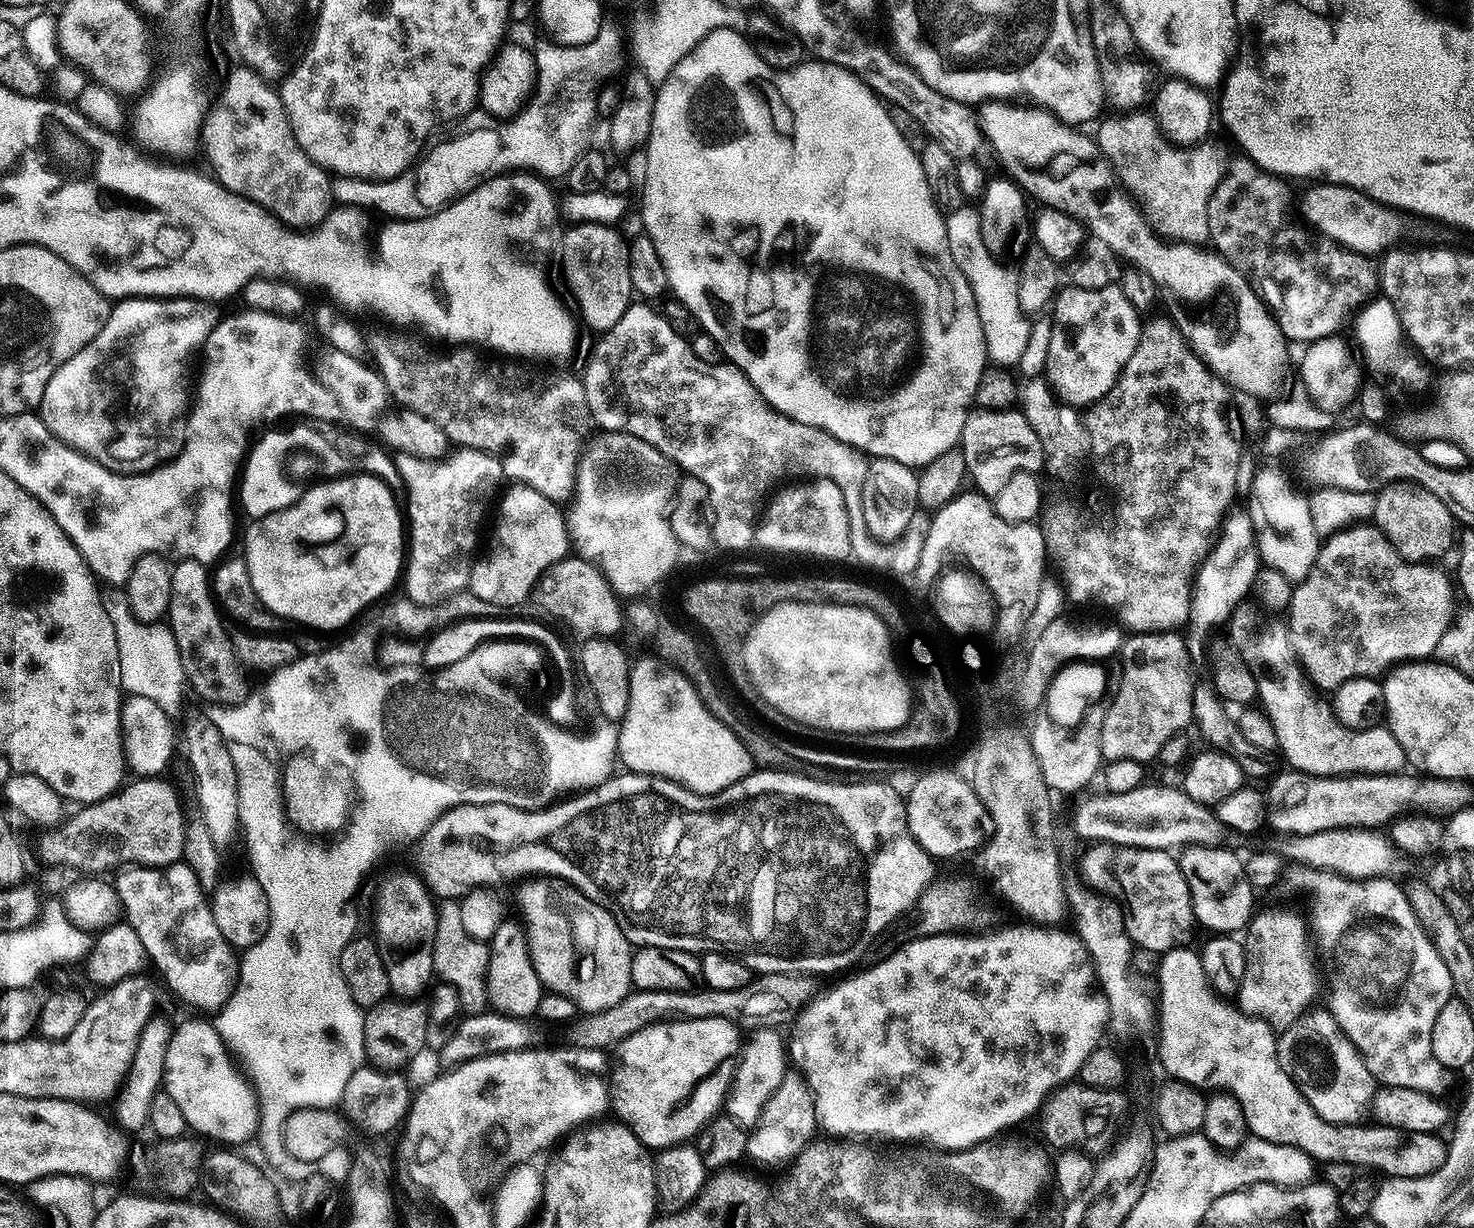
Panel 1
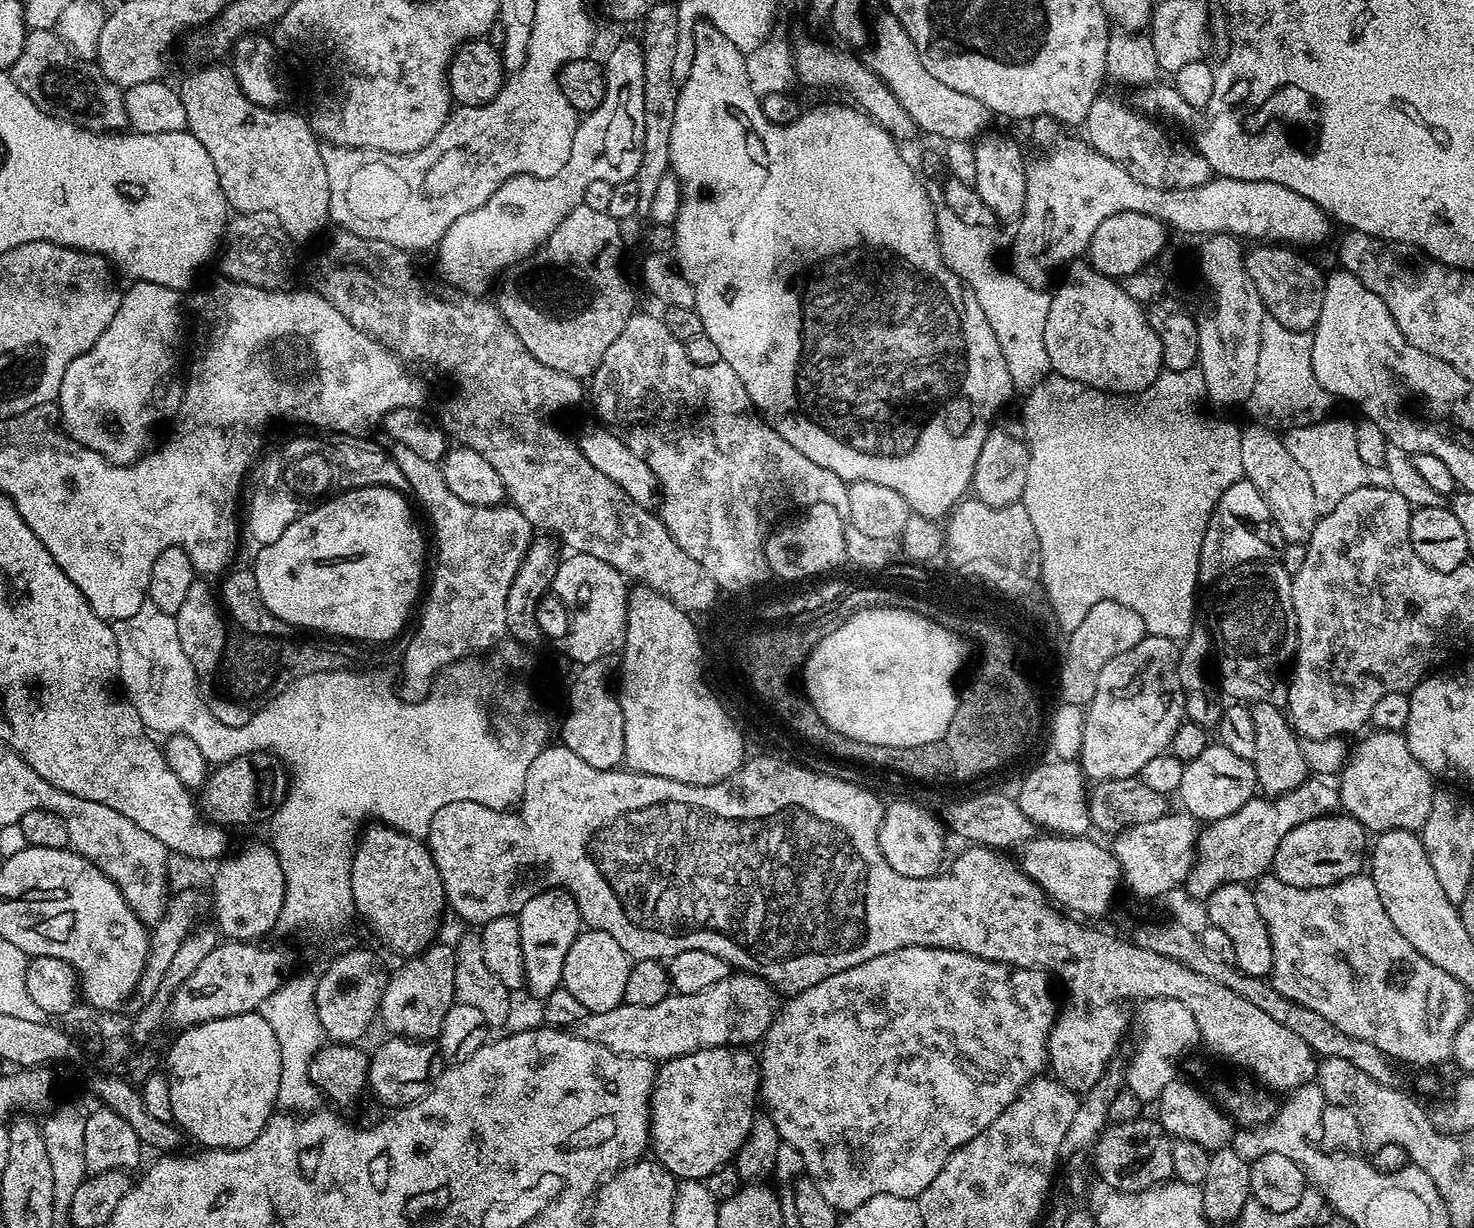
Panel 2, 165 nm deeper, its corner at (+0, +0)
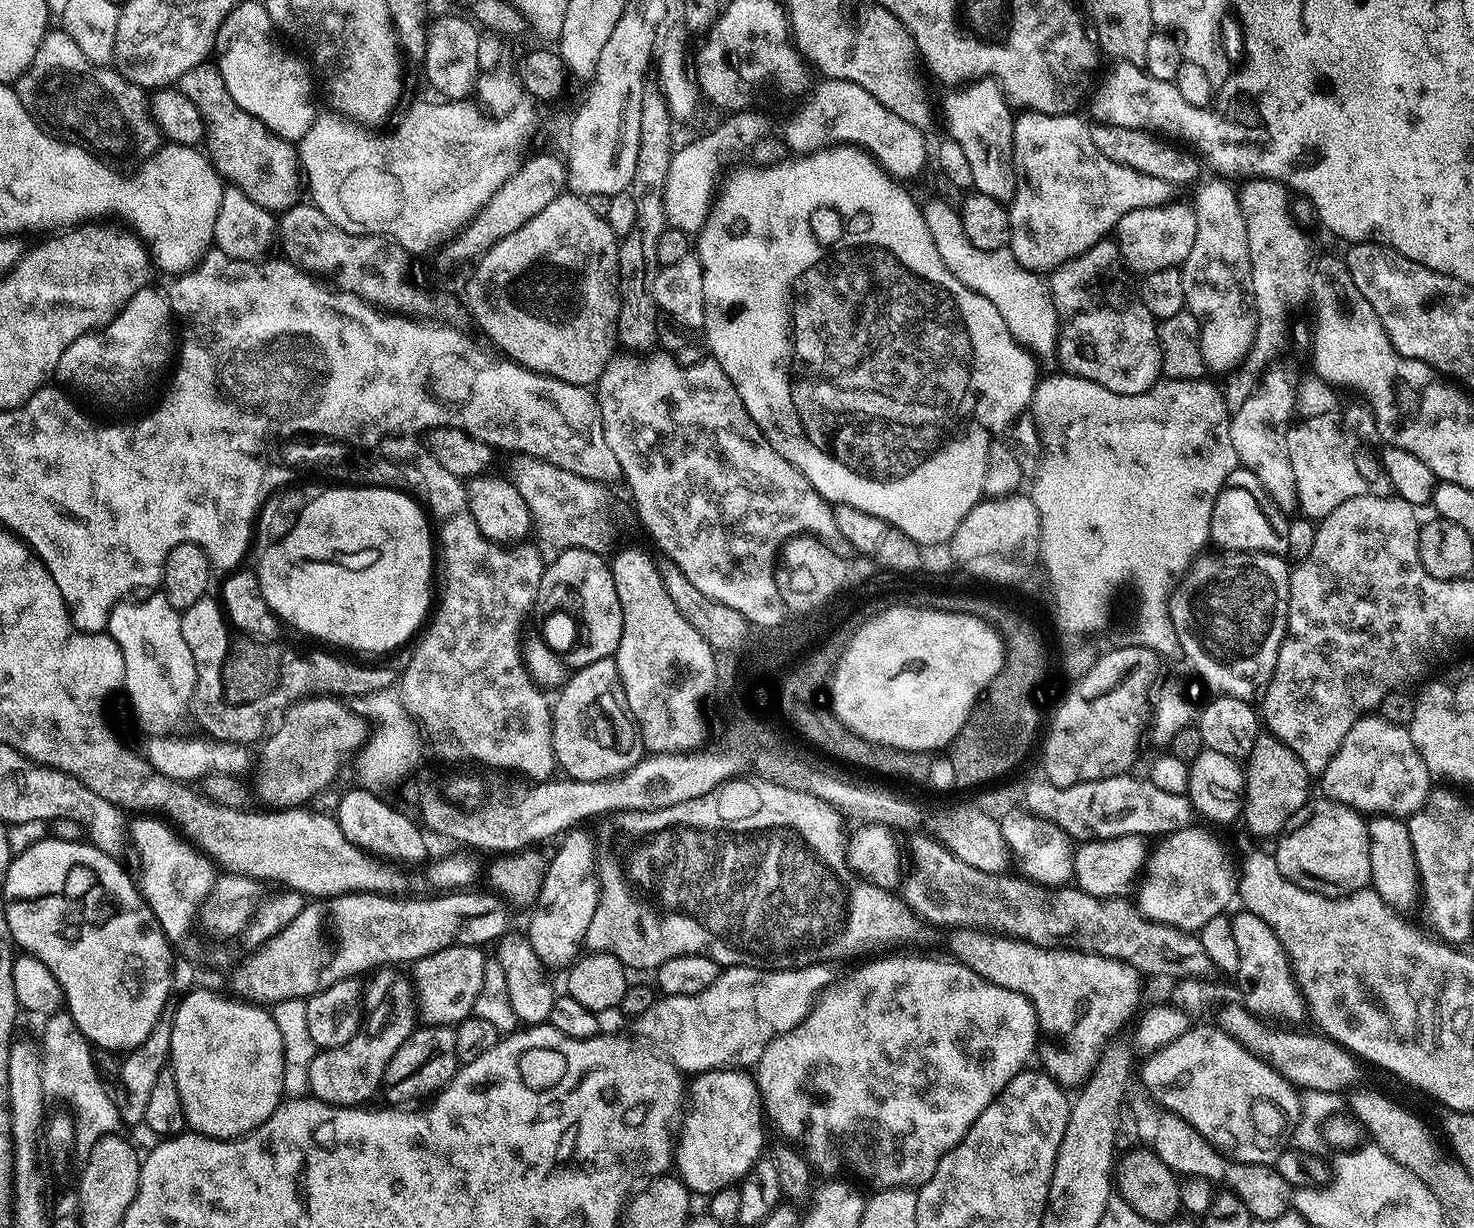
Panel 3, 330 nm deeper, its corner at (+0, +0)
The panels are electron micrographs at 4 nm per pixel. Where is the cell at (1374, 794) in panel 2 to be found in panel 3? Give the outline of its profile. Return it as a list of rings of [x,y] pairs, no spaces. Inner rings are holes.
[[[1379,714],[1363,716],[1342,738],[1338,754],[1319,777],[1323,795],[1361,814],[1407,818],[1424,805],[1434,787],[1434,777],[1426,770],[1422,754],[1414,746],[1412,733],[1403,724],[1385,720]]]

